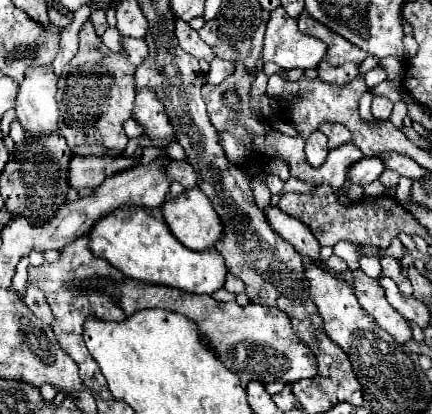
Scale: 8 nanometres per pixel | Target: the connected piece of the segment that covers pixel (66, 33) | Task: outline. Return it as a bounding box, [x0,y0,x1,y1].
[52,24,82,74]

